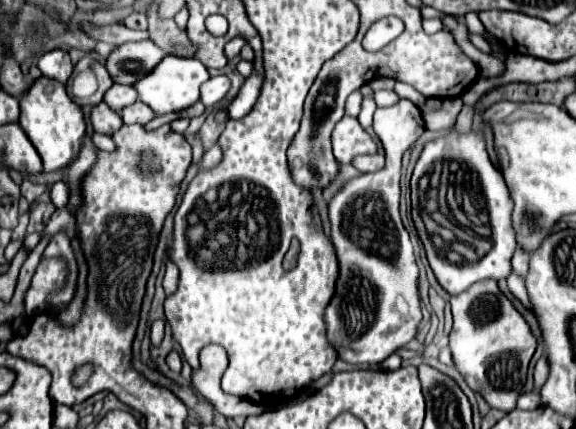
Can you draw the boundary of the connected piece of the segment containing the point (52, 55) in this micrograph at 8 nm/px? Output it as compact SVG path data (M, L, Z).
M53 49L49 53L43 53L37 61L37 67L41 69L43 75L57 79L61 83L67 83L67 79L71 77L71 71L73 71L73 63L71 63L69 55L61 49Z

